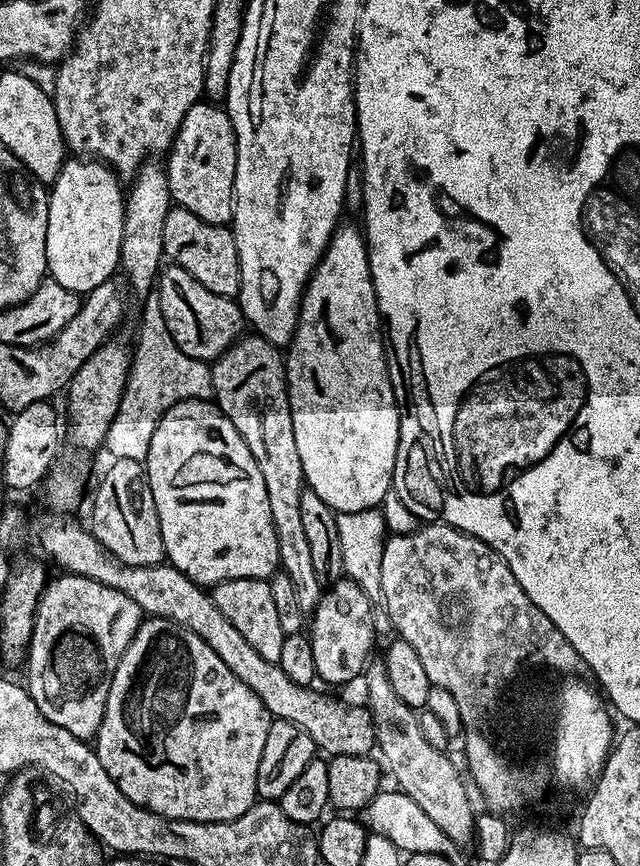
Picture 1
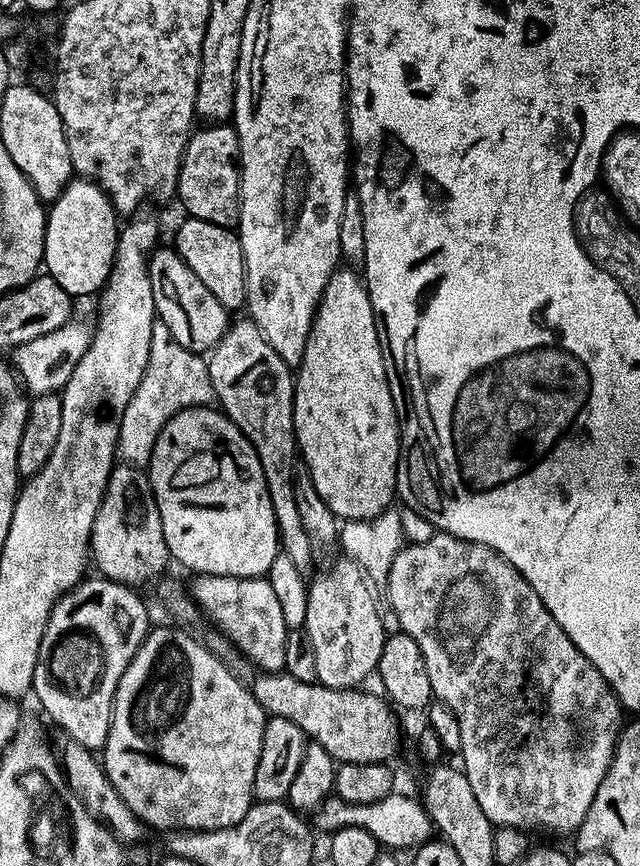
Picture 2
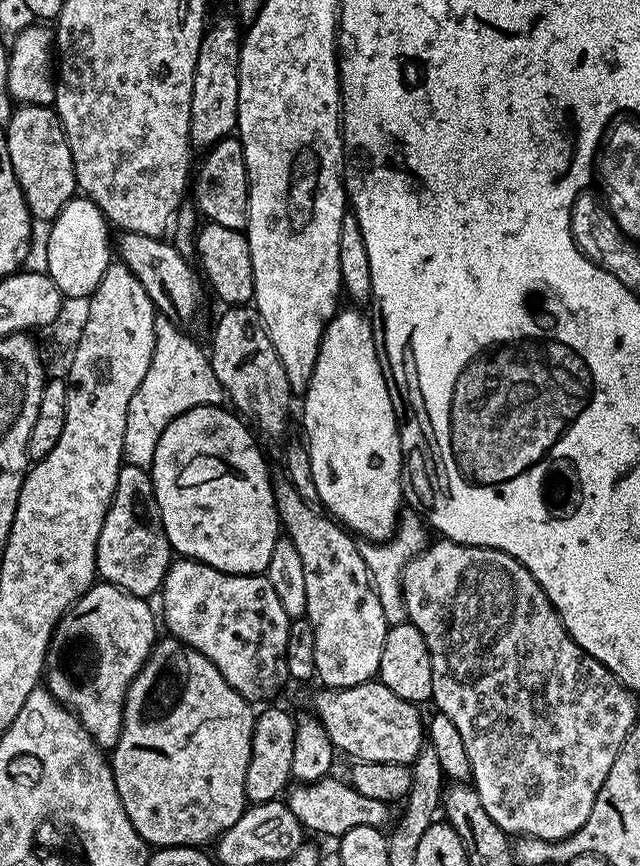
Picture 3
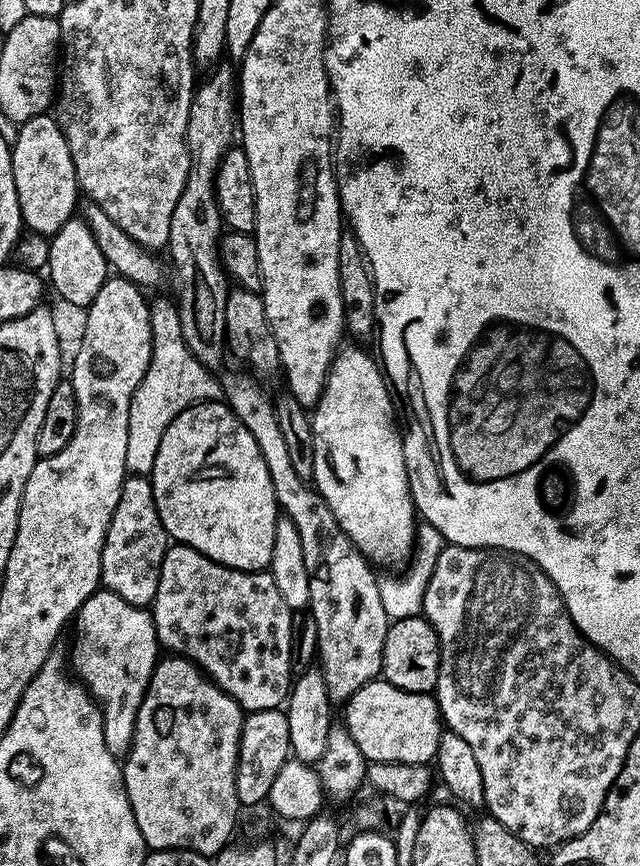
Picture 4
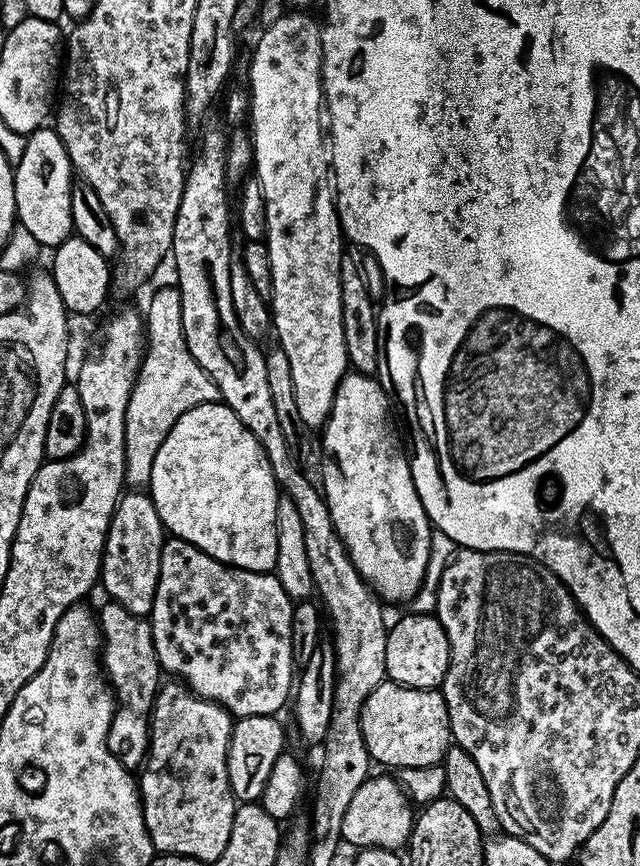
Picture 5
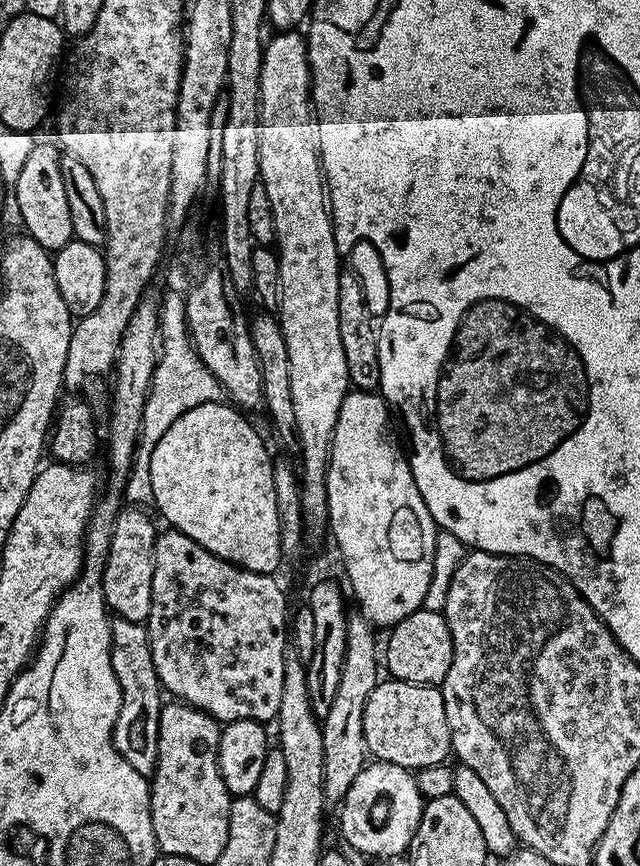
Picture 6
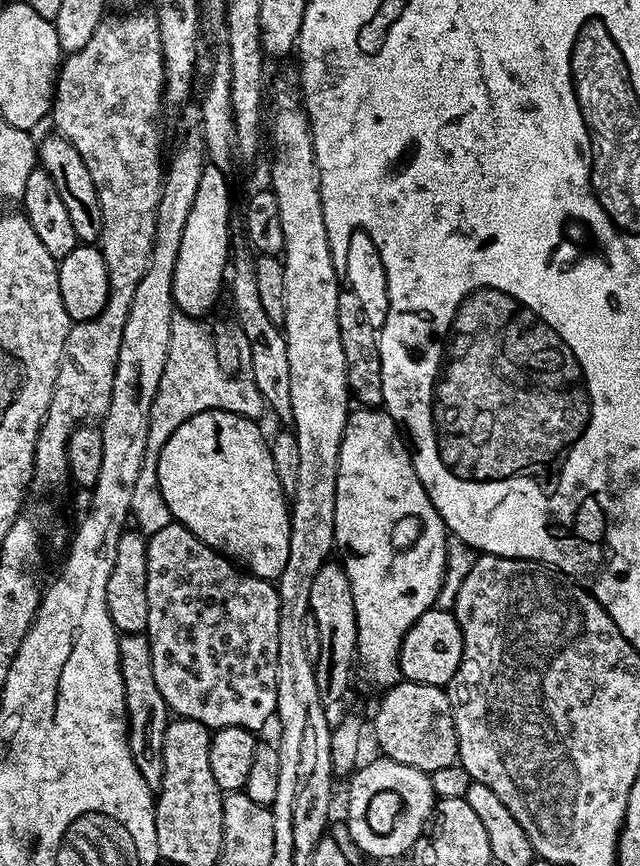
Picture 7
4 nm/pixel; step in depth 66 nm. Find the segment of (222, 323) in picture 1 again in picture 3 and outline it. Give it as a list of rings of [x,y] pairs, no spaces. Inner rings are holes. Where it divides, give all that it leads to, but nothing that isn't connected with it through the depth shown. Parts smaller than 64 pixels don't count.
[[[120,232],[115,237],[114,248],[120,251],[119,263],[128,267],[130,274],[142,282],[146,294],[150,294],[150,302],[154,302],[157,313],[173,320],[176,325],[188,326],[200,308],[200,284],[197,273],[187,264],[185,253],[179,252],[175,243],[158,236]]]

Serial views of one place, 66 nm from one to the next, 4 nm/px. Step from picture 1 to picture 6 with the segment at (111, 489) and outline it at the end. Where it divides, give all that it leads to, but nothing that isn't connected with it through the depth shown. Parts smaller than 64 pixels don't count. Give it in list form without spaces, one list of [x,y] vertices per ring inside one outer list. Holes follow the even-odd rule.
[[[140,506],[121,507],[110,538],[110,550],[104,567],[102,590],[104,602],[113,617],[144,624],[152,605],[154,582],[154,546],[158,527]]]

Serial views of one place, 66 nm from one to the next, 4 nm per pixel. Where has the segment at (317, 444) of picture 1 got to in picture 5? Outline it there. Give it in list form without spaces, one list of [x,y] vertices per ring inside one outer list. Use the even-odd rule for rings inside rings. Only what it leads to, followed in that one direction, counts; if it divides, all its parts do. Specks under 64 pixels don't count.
[[[349,371],[340,379],[340,385],[334,394],[334,406],[318,436],[319,483],[322,485],[324,501],[328,503],[330,518],[358,574],[381,601],[408,602],[424,580],[434,529],[422,506],[422,498],[418,498],[418,490],[414,490],[414,478],[408,465],[409,453],[401,437],[399,440],[392,429],[388,404],[390,405],[390,397],[375,375],[363,376],[360,372]]]

